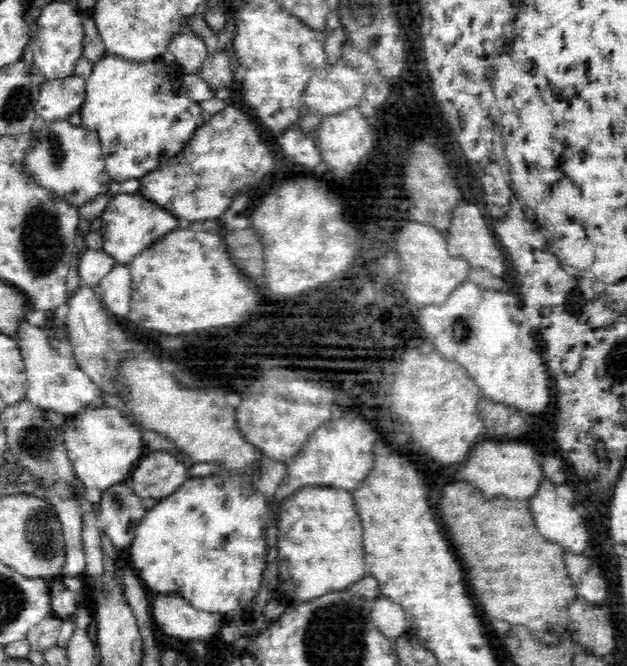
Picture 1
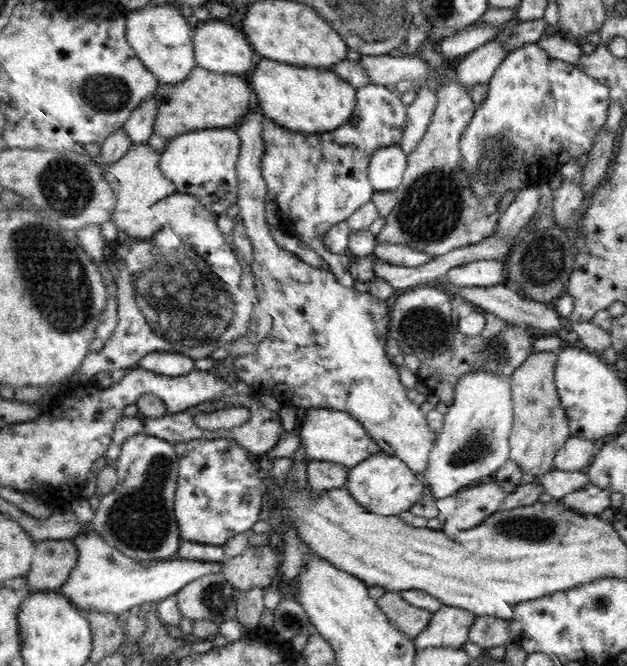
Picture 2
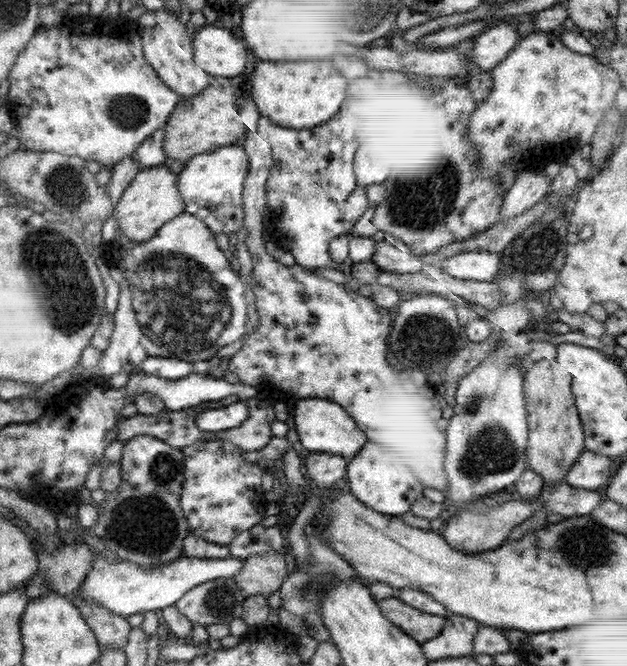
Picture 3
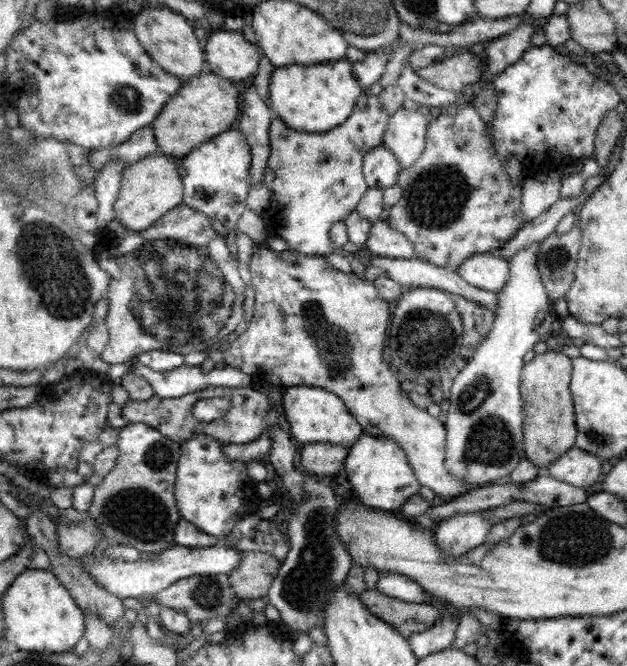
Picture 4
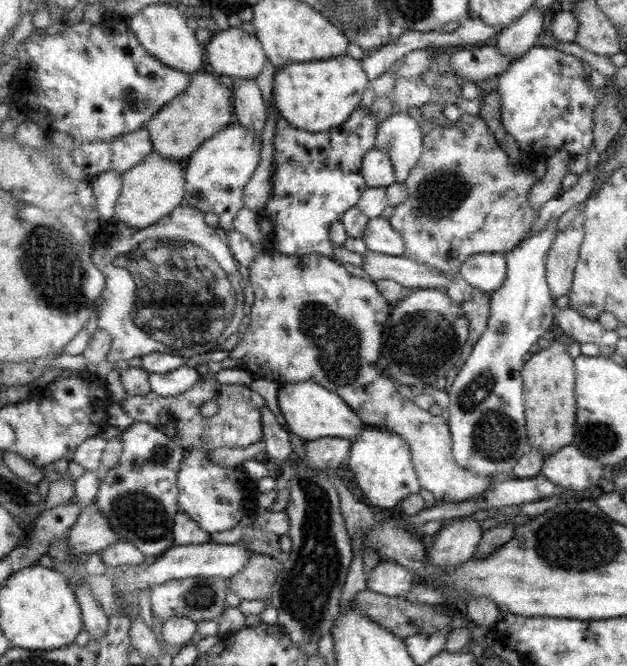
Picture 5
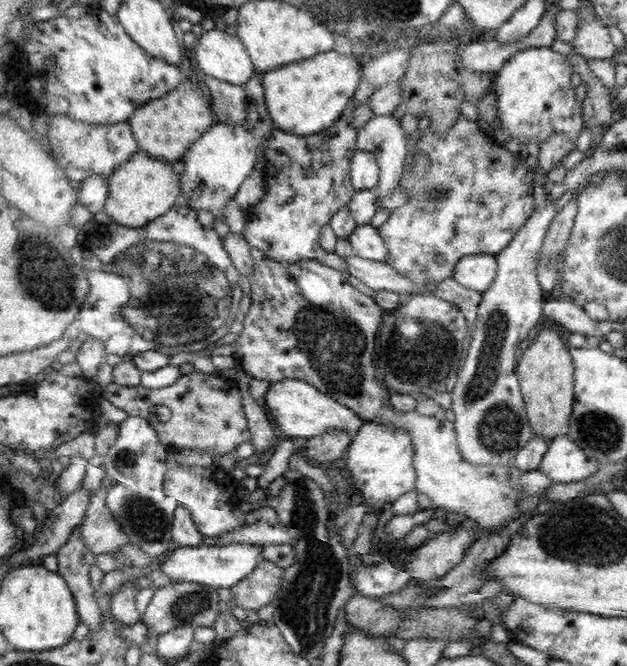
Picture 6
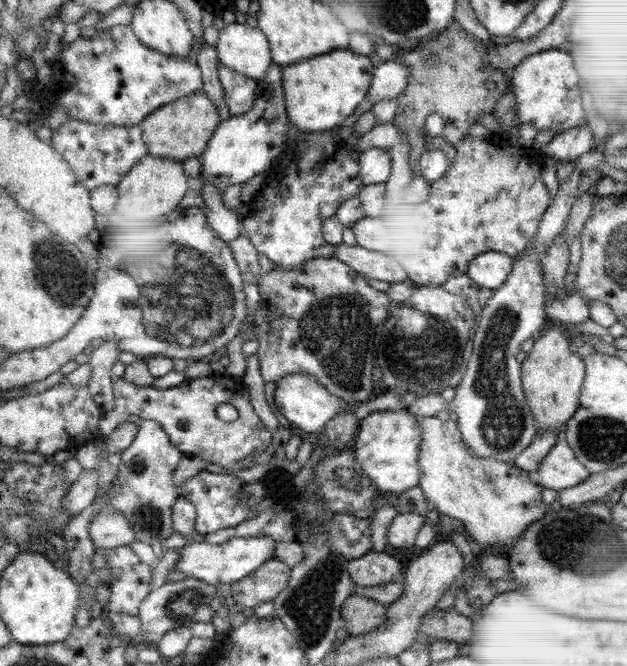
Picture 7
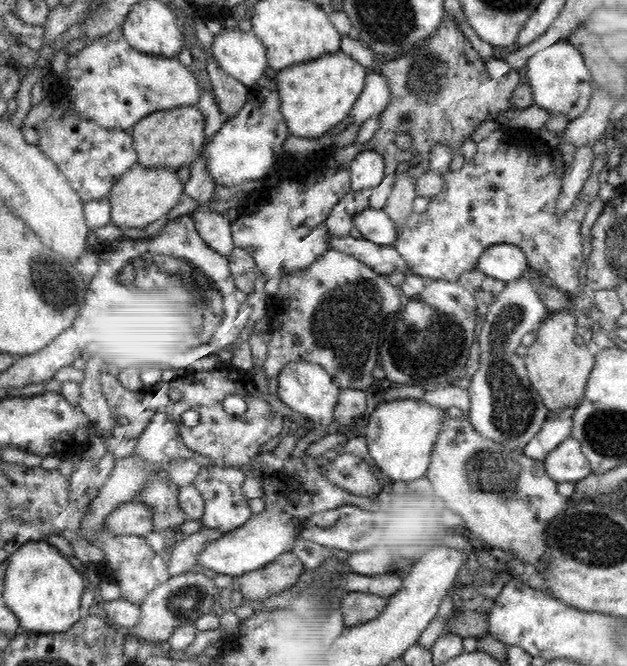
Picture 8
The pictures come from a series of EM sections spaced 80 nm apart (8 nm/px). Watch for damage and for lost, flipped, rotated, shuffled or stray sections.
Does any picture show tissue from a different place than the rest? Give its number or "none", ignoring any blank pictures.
1

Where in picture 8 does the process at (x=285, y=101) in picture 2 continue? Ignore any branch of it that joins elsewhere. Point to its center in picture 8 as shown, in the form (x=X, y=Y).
(x=316, y=96)

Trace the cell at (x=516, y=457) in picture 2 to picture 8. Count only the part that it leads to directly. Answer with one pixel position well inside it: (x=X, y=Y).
(x=560, y=369)

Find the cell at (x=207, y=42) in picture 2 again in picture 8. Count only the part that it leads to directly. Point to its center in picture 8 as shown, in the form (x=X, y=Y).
(x=240, y=53)

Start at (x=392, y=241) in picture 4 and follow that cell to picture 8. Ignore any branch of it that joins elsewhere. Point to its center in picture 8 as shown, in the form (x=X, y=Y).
(x=375, y=225)

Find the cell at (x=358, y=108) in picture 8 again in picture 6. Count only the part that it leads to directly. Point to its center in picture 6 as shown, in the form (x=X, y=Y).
(x=390, y=67)

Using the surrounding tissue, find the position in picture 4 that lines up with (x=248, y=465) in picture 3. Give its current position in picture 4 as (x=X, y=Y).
(x=240, y=457)

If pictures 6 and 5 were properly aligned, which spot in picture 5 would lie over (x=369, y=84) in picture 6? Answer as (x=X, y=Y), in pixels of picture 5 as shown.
(x=381, y=87)

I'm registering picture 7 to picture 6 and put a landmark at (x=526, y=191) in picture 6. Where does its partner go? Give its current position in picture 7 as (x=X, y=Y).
(x=537, y=193)

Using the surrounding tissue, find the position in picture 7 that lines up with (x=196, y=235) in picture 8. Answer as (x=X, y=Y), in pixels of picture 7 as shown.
(x=204, y=228)

